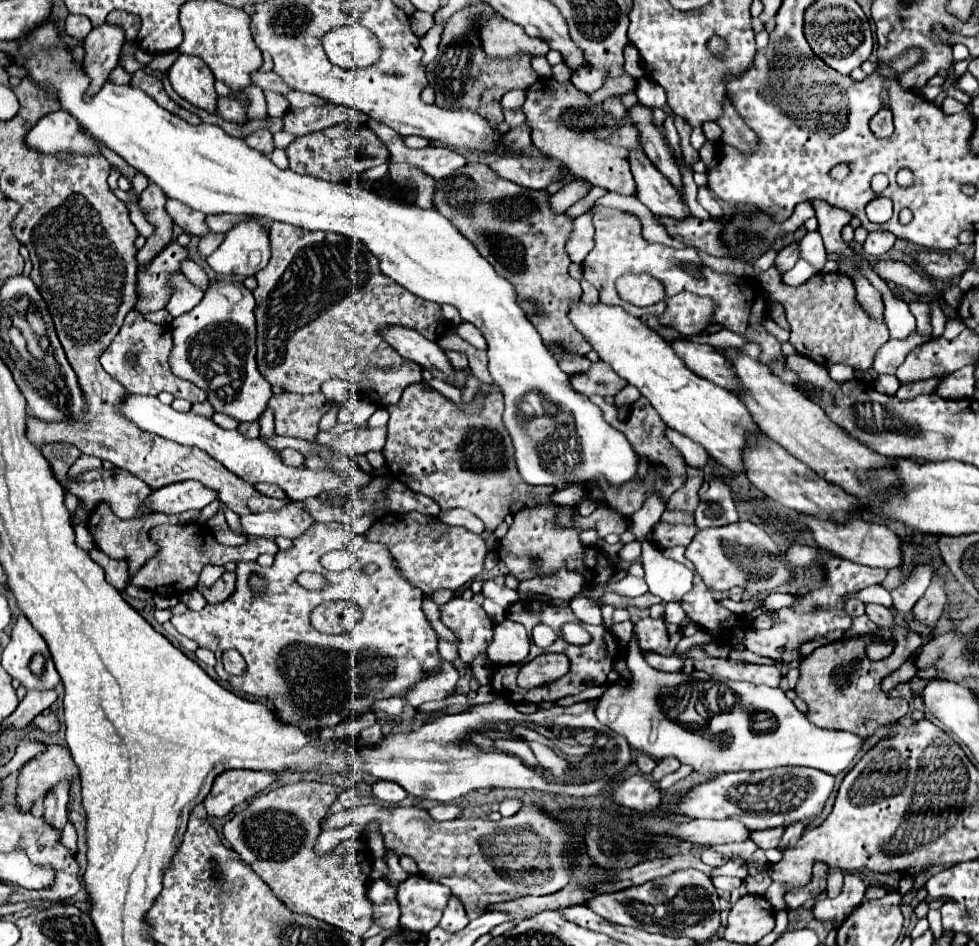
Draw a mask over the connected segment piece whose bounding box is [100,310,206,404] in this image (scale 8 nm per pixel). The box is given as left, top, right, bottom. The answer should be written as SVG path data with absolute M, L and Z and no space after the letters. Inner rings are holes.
M132 310L132 312L128 312L128 316L124 320L124 326L116 334L114 342L102 354L100 362L102 362L102 368L112 378L116 378L130 394L158 396L162 390L166 390L166 392L174 394L174 398L186 398L192 404L194 402L204 402L206 400L206 392L202 388L198 388L196 384L192 384L188 380L182 380L182 378L172 374L170 362L168 362L172 346L174 346L174 342L172 342L172 328L170 328L170 324L148 322L138 310ZM128 354L138 356L138 364L136 366L126 362Z

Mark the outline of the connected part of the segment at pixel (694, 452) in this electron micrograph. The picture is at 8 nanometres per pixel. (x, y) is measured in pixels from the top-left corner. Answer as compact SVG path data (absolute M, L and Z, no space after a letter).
M672 428L666 430L666 438L680 450L680 454L684 456L684 460L686 460L690 466L700 466L700 468L706 466L708 454L706 454L706 450L704 450L700 444L692 442L690 438L686 438L684 434L680 434L680 432L672 430Z

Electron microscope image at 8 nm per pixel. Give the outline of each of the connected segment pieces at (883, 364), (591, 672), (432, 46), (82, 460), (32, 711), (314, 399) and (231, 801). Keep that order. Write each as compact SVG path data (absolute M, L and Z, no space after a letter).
M914 332L908 340L888 340L874 356L874 370L878 374L896 374L896 368L904 362L908 350L928 340L928 336L920 336L918 332Z
M588 626L592 630L592 642L586 644L586 646L572 646L568 642L564 642L562 636L556 638L556 642L550 646L550 652L564 652L568 658L570 658L570 672L556 684L550 686L550 700L552 704L556 704L558 700L562 700L564 696L570 696L570 694L578 694L580 690L584 688L590 688L590 686L602 686L606 680L608 680L608 674L612 672L612 666L614 666L614 658L618 654L618 646L616 646L616 638L614 634L608 630L608 628L602 628L602 626Z
M434 24L432 30L428 32L428 36L422 40L422 48L424 48L424 64L428 64L436 52L438 52L438 46L440 46L440 40L442 40L442 32L444 32L444 24Z
M82 454L74 466L70 468L70 474L80 474L80 472L86 472L86 470L92 470L92 468L100 468L102 466L102 460L96 458L96 456L86 456Z
M50 688L50 690L28 690L24 700L20 702L20 706L14 710L14 714L6 722L2 722L2 726L8 726L8 730L26 726L38 714L48 710L56 702L56 698L58 698L58 692L54 688Z
M282 392L274 394L274 416L276 416L276 434L302 438L316 442L318 422L332 408L332 402L322 394L292 394Z
M228 770L214 782L206 796L204 808L208 816L226 816L234 806L254 798L274 782L276 774L262 774L252 770Z

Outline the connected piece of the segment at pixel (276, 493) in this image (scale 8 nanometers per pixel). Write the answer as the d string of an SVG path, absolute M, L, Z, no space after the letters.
M258 484L256 490L270 496L270 498L282 498L282 500L286 498L286 492L280 486L274 486L274 484Z

